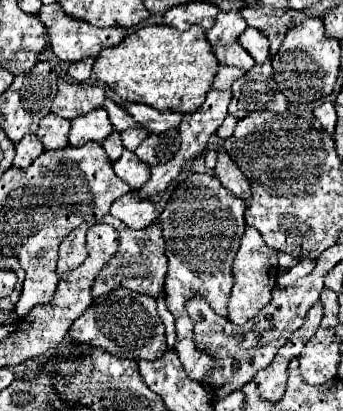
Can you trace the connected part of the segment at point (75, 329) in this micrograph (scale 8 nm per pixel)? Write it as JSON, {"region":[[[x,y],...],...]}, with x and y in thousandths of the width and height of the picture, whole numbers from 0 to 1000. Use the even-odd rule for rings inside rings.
{"region":[[[327,706],[303,720],[286,720],[268,745],[204,793],[198,818],[222,837],[251,832],[309,852],[327,866],[397,881],[461,876],[484,856],[484,813],[455,754],[455,730],[385,706]]]}

